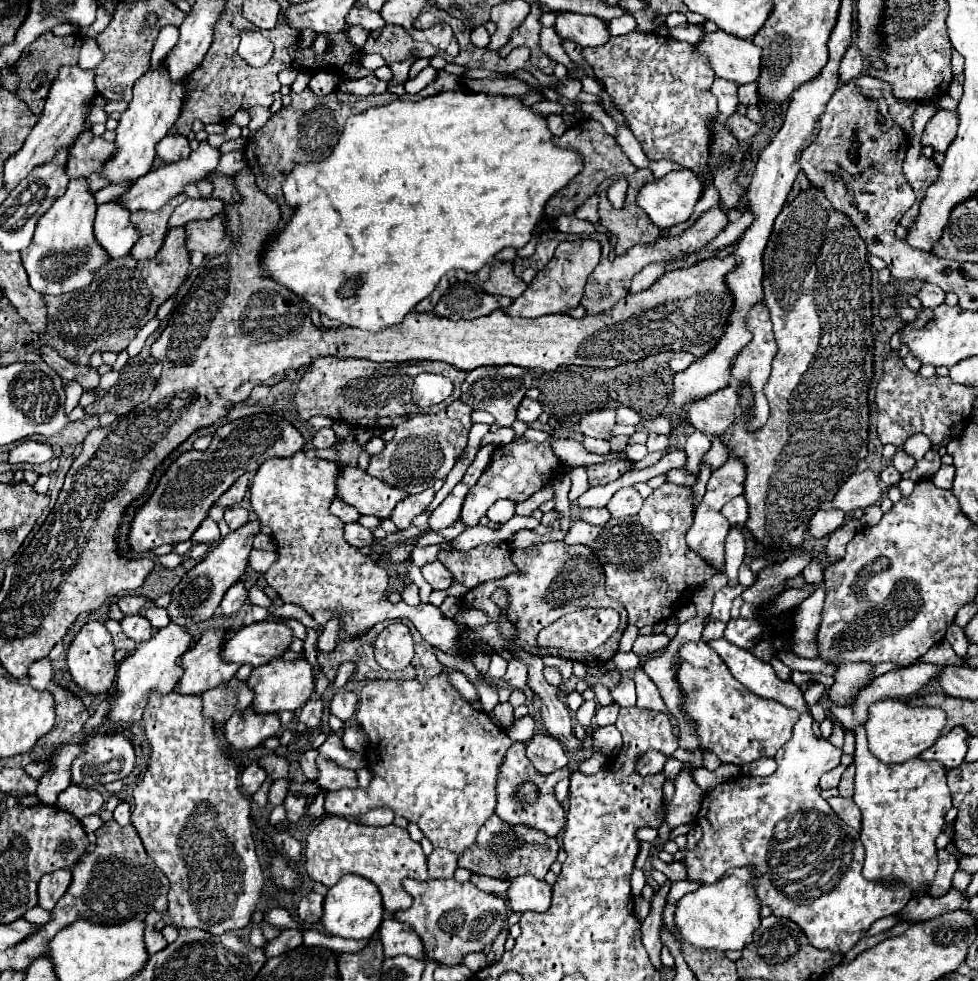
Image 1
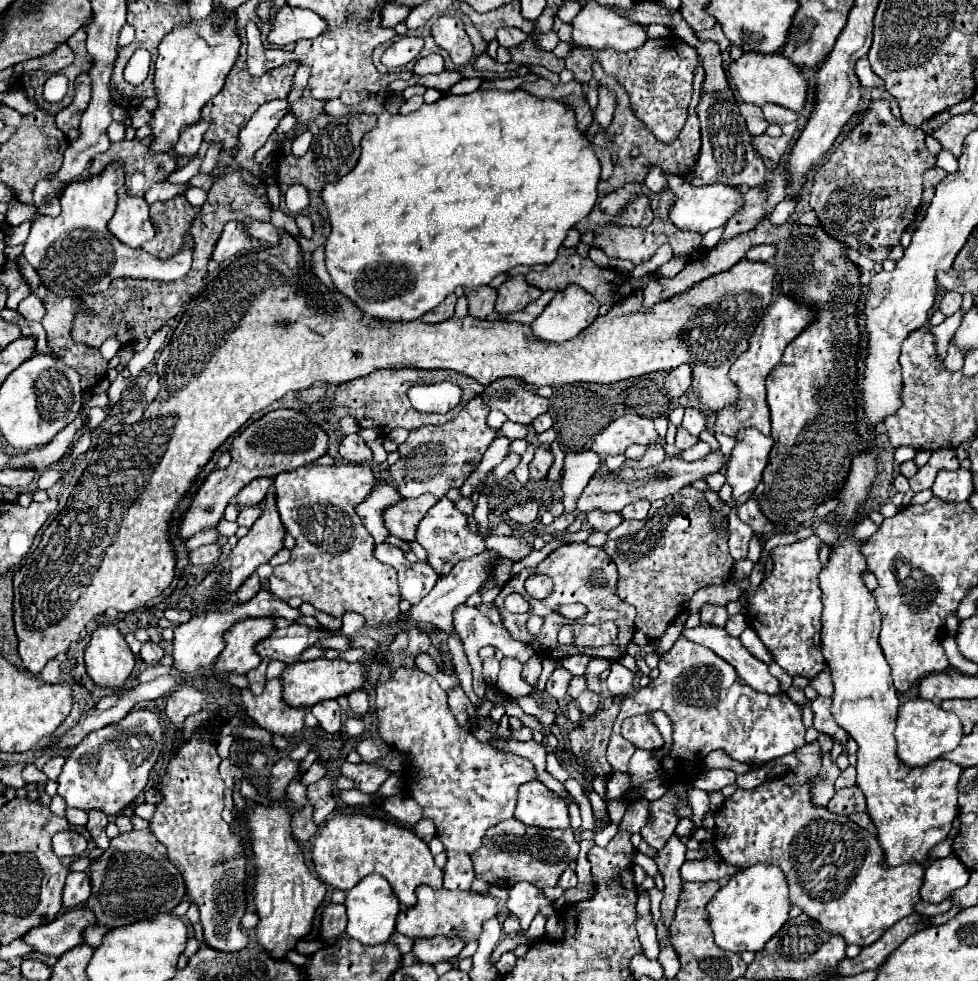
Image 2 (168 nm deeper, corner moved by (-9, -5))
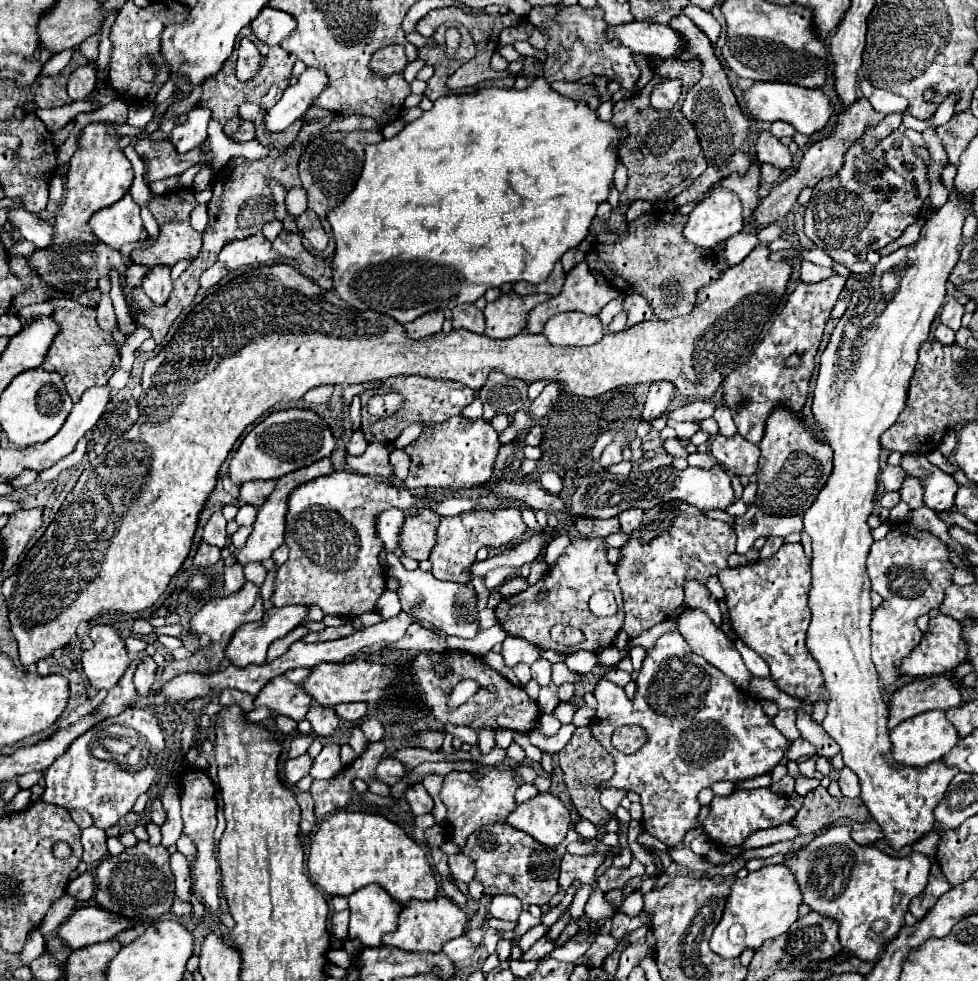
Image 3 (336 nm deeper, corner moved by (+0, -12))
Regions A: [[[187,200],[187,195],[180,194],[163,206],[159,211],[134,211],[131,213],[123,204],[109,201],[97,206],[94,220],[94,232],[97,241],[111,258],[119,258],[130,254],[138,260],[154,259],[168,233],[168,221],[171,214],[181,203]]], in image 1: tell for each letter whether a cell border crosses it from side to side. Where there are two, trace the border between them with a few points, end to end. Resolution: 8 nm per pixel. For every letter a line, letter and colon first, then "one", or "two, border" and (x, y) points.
A: two, border (132, 213), (129, 216), (130, 221), (139, 231), (139, 238), (132, 245), (130, 253)

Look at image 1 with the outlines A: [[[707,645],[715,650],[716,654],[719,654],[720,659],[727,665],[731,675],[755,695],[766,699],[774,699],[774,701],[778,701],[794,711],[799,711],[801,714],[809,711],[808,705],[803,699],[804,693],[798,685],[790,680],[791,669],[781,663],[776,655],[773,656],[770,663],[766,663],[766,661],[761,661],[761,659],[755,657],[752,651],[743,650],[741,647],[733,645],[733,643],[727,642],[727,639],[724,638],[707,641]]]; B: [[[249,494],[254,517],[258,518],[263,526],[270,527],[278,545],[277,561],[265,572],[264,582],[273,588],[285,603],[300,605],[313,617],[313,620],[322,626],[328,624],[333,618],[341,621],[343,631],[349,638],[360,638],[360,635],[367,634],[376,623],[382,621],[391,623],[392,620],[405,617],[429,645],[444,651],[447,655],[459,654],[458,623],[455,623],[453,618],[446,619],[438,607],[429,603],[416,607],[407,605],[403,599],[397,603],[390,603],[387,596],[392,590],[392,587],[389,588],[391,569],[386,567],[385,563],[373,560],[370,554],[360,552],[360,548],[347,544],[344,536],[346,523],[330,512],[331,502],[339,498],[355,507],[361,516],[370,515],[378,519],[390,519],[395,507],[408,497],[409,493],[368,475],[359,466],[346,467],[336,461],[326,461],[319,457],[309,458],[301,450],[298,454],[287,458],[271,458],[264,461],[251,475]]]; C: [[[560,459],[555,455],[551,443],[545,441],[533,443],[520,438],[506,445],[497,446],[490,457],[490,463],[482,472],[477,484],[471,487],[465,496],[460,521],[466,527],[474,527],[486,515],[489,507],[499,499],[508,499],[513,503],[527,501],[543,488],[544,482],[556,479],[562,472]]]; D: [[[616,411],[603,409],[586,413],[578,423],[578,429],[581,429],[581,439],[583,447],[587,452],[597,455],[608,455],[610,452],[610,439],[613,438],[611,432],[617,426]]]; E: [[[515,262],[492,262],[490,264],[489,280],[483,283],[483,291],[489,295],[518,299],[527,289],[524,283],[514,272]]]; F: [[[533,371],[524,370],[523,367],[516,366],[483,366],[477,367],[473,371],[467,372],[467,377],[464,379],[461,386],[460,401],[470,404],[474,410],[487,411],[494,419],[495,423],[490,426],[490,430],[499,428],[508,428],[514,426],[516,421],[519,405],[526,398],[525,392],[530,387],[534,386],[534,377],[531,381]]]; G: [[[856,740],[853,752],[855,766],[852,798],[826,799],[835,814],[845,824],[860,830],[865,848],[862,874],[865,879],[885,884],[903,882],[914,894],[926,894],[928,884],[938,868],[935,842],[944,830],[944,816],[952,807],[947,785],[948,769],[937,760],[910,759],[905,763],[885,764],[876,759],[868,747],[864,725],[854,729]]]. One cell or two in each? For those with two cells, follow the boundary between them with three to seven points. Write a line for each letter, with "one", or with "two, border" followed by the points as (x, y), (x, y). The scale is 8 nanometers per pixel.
A: two, border (770, 663), (778, 677), (786, 681), (789, 680)
B: two, border (341, 466), (337, 477), (337, 497)
C: one
D: two, border (581, 437), (589, 436), (609, 440)
E: one
F: one
G: two, border (852, 797), (852, 800), (860, 810), (860, 830)

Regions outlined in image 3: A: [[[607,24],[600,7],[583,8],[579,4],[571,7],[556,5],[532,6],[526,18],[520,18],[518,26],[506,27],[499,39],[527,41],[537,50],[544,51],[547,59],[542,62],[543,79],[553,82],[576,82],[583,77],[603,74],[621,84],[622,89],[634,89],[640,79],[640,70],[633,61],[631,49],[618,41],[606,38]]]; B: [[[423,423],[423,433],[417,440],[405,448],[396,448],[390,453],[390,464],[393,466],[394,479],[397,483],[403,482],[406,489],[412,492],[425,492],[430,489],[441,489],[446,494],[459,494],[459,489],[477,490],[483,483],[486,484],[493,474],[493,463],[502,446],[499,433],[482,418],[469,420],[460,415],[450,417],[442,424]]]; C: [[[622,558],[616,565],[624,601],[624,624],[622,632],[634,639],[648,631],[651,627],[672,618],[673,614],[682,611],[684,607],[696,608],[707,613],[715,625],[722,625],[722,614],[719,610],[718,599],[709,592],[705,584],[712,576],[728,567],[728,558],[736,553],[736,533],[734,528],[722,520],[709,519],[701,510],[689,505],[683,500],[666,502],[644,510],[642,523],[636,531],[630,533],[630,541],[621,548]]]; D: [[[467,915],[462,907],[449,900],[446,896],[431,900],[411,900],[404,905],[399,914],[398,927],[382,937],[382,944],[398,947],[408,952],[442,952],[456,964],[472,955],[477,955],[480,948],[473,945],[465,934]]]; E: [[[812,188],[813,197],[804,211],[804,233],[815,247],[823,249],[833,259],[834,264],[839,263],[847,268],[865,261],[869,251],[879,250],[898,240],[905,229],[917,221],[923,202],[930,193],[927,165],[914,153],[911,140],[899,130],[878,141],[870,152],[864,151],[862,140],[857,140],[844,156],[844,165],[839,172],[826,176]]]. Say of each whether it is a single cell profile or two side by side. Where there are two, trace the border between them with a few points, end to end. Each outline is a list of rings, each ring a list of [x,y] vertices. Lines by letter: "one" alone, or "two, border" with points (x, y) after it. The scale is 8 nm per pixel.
A: one
B: two, border (405, 448), (404, 451), (409, 457), (409, 468), (404, 482)
C: two, border (703, 584), (693, 578), (688, 579), (683, 584), (683, 604), (685, 606)
D: two, border (464, 934), (447, 940), (442, 945), (442, 951)
E: one

